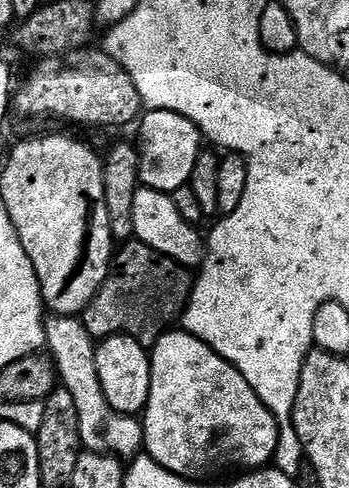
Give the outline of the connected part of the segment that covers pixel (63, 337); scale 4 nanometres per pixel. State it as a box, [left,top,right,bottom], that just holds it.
[45,315,144,458]

